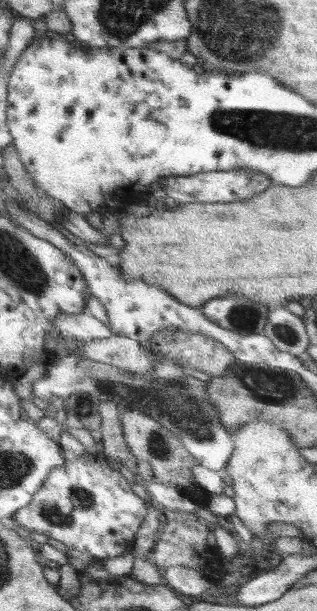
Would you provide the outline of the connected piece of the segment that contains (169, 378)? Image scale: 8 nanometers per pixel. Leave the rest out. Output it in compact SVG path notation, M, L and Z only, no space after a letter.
M152 354L152 356L154 367L152 367L150 374L148 374L148 371L146 373L130 373L130 371L112 365L82 358L82 360L76 362L76 368L72 370L72 382L68 382L68 358L62 358L58 362L50 362L46 368L47 375L33 383L32 395L51 402L52 396L59 396L64 400L68 399L72 393L86 392L94 397L98 396L102 401L115 401L120 416L130 410L143 412L143 414L150 416L157 424L159 423L166 431L174 434L176 438L180 438L184 448L200 465L210 470L225 469L235 445L233 444L231 434L227 432L227 429L220 421L216 405L210 401L210 397L206 393L208 383L186 373L184 371L185 366L178 362L174 362L160 354Z

